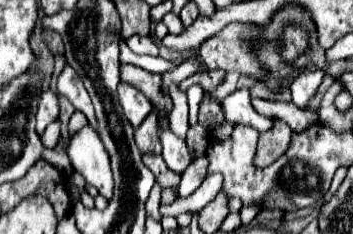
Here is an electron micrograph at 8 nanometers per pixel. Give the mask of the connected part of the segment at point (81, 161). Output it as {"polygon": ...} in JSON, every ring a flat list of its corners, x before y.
{"polygon":[[89,123,71,135,67,155,71,165,85,177,89,185,95,185,101,195,111,199,113,179,109,167,109,155,93,127]]}

